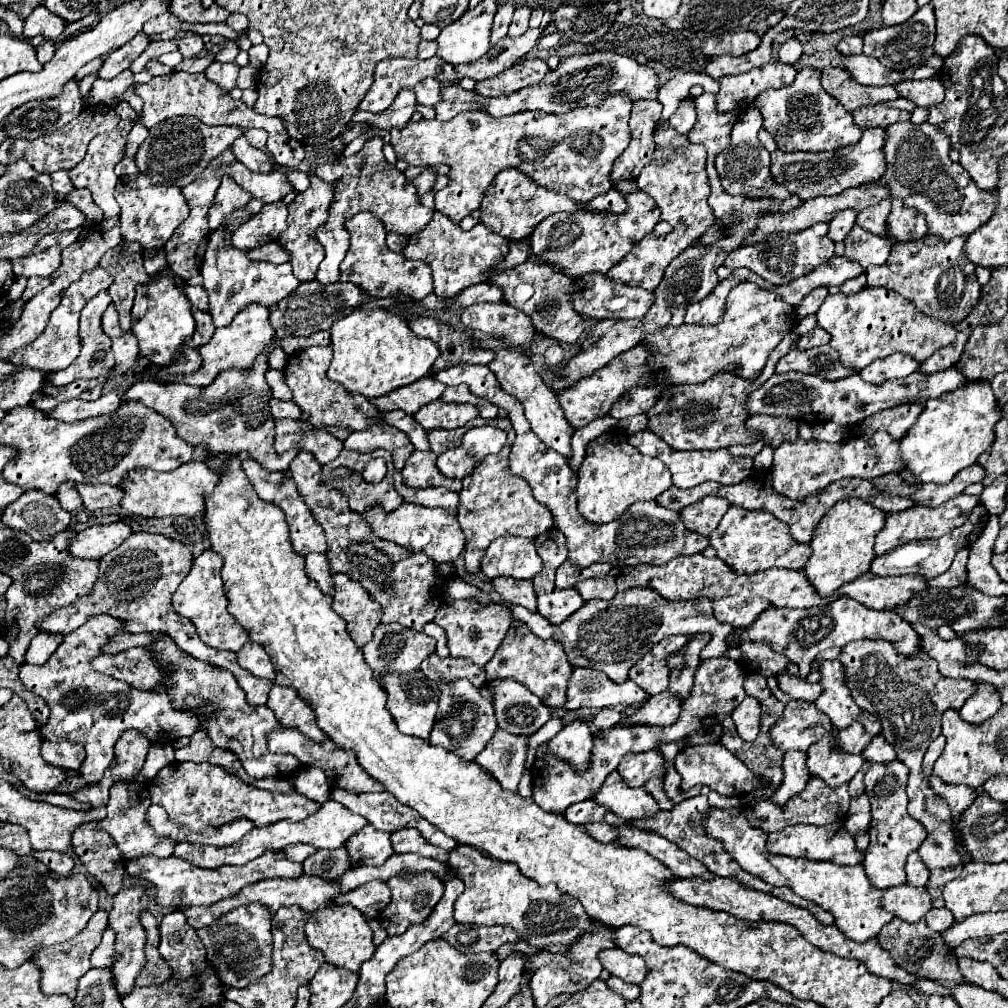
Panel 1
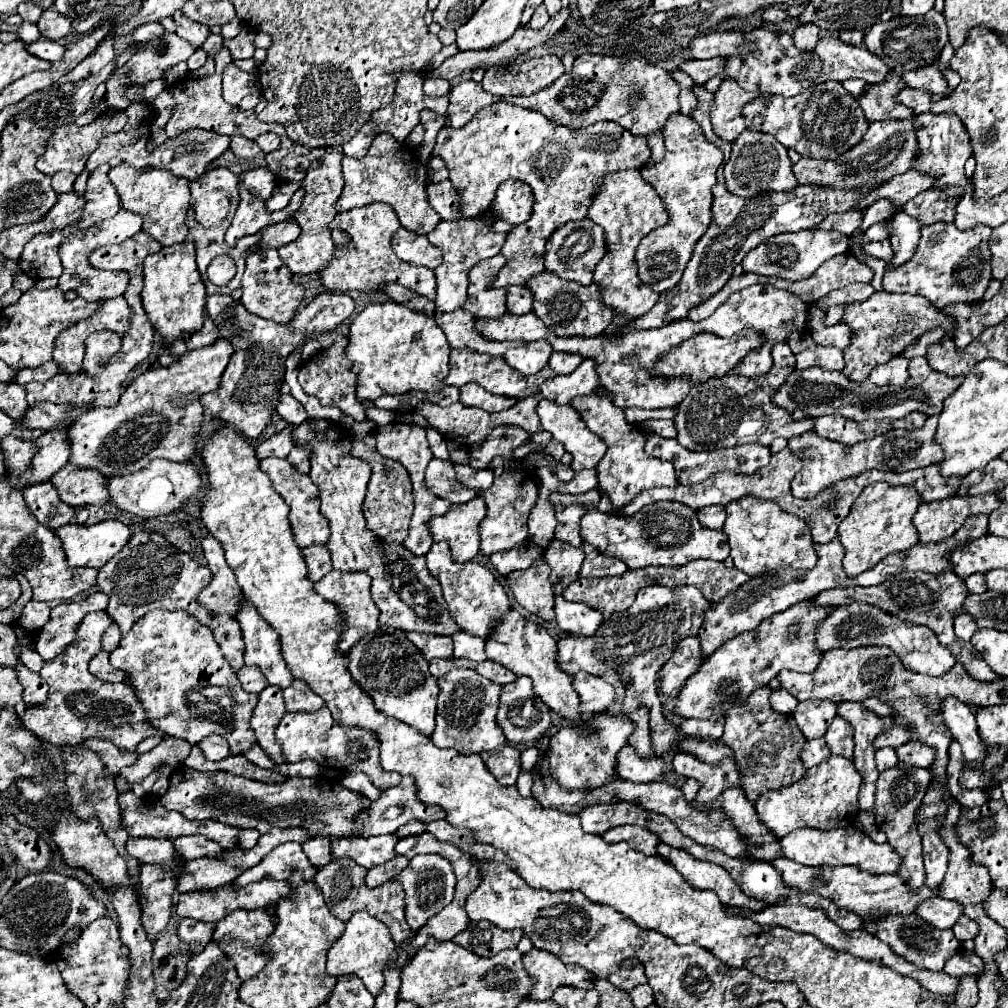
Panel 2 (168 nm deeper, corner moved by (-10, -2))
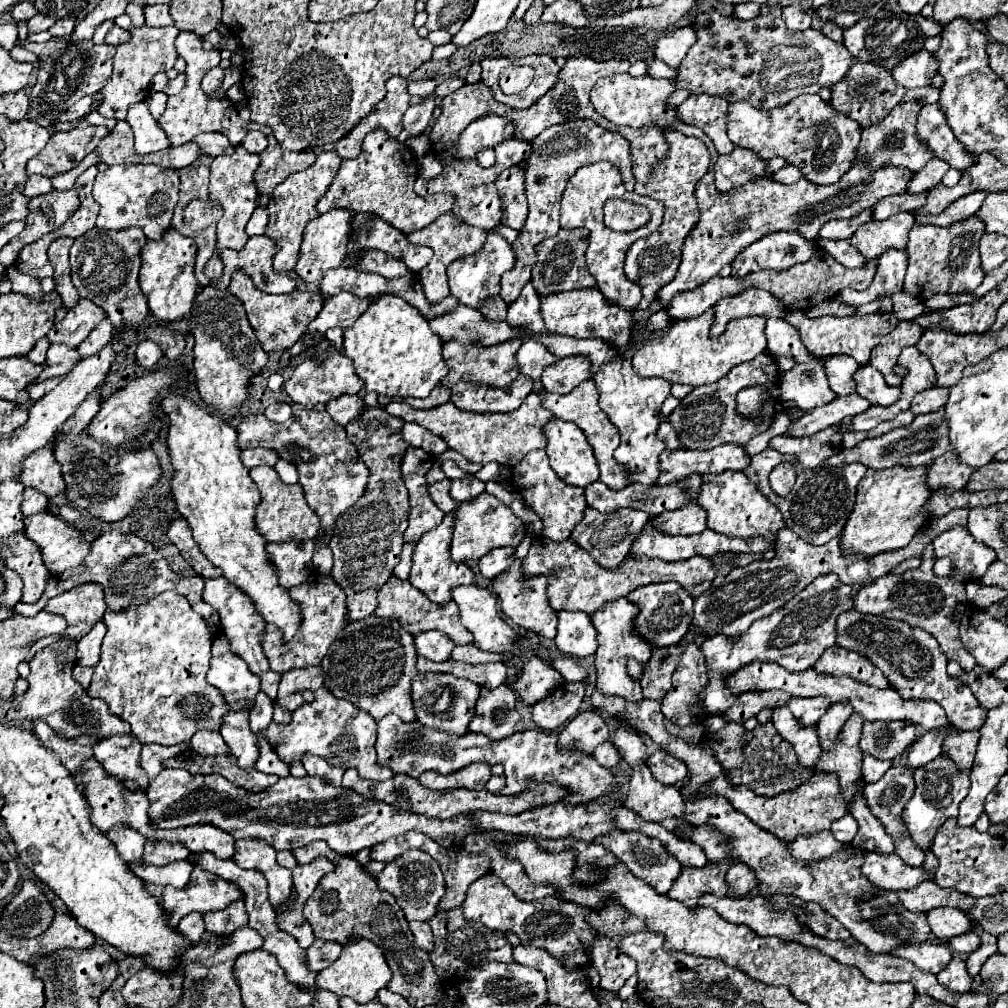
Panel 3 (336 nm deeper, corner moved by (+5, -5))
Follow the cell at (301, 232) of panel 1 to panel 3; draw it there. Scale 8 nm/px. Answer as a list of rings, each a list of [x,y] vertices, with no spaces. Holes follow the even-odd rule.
[[[334,150],[330,152],[322,152],[316,162],[302,170],[302,172],[294,172],[290,174],[276,190],[274,194],[270,196],[270,202],[268,202],[268,214],[270,214],[270,220],[268,220],[268,228],[266,228],[266,236],[276,240],[276,254],[274,254],[274,270],[278,274],[286,274],[286,272],[292,272],[296,268],[296,262],[300,258],[300,246],[302,246],[302,232],[306,228],[306,224],[310,220],[314,220],[318,216],[316,212],[316,204],[318,200],[326,194],[326,190],[330,188],[334,176],[336,176],[336,168],[340,166],[340,156],[336,156]]]

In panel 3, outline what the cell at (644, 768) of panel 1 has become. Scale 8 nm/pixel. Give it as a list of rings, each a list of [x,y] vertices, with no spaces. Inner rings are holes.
[[[610,742],[604,744],[604,746],[600,746],[600,748],[596,748],[596,752],[594,752],[592,756],[594,756],[594,760],[596,760],[600,766],[604,766],[604,768],[608,768],[608,770],[614,770],[614,768],[620,766],[620,756],[618,756],[616,748],[612,748]]]

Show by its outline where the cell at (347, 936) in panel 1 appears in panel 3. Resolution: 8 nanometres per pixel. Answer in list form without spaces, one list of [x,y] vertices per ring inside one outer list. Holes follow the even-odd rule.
[[[352,936],[352,940],[348,940],[348,944],[342,946],[342,954],[338,956],[338,960],[334,960],[328,968],[316,974],[316,986],[330,990],[338,996],[348,996],[360,1004],[366,1004],[376,998],[378,990],[384,988],[390,978],[392,978],[392,972],[386,964],[384,952],[380,952],[380,948],[372,940]]]

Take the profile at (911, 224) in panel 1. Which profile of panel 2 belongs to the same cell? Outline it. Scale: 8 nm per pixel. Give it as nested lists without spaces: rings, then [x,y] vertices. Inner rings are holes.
[[[947,187],[947,189],[927,189],[919,197],[907,201],[903,211],[911,217],[919,219],[921,225],[931,225],[935,221],[953,223],[955,221],[955,205],[963,197],[963,189]]]

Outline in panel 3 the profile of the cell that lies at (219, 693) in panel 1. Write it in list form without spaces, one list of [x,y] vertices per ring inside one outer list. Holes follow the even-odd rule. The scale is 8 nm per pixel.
[[[164,592],[152,598],[148,604],[128,608],[118,614],[106,610],[104,624],[108,630],[102,642],[102,658],[94,666],[92,684],[86,692],[92,698],[106,700],[110,712],[128,722],[132,726],[132,734],[142,744],[174,746],[190,742],[196,730],[220,730],[222,718],[228,712],[228,704],[224,702],[224,696],[218,692],[218,688],[206,682],[206,672],[212,656],[212,636],[204,620],[190,608],[184,596]]]

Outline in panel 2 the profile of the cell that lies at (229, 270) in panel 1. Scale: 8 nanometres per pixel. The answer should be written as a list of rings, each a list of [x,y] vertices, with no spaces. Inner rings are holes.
[[[239,187],[241,193],[241,203],[237,207],[237,213],[233,217],[233,223],[229,225],[227,233],[225,233],[225,241],[227,245],[237,243],[241,237],[249,235],[249,233],[257,233],[259,229],[263,229],[271,217],[271,213],[265,209],[263,199],[255,197],[255,193],[251,193],[249,189]]]

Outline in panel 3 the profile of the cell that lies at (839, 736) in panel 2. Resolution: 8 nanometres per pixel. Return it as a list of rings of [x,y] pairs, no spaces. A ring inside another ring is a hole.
[[[840,702],[840,704],[832,704],[828,712],[820,718],[820,722],[816,724],[816,730],[818,730],[820,746],[824,752],[830,750],[840,740],[842,728],[850,716],[852,716],[852,706]]]

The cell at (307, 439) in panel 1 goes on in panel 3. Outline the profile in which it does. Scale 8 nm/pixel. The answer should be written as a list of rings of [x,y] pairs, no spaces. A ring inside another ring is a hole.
[[[252,448],[252,450],[242,450],[240,460],[246,464],[246,468],[254,468],[260,464],[274,466],[278,462],[278,456],[276,456],[276,452],[272,452],[268,448]]]

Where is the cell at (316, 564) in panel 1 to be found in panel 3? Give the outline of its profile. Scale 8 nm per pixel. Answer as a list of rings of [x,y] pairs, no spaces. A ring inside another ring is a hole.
[[[292,540],[284,544],[268,544],[266,550],[270,552],[270,560],[278,568],[280,584],[284,588],[292,588],[302,584],[314,572],[312,554],[314,554],[314,540]]]

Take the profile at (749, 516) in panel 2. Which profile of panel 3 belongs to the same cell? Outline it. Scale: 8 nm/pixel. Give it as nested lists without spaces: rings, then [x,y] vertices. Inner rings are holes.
[[[722,472],[712,476],[702,476],[704,488],[700,492],[700,506],[708,512],[708,528],[714,532],[720,532],[728,538],[754,538],[760,536],[766,542],[770,542],[772,550],[776,550],[778,532],[786,528],[780,510],[768,502],[752,484],[748,484],[748,478],[742,472]]]

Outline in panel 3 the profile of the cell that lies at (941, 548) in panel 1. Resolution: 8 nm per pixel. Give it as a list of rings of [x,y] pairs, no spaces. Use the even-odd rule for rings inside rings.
[[[958,508],[948,512],[948,516],[942,516],[940,520],[926,520],[922,530],[916,532],[908,548],[902,548],[900,552],[884,552],[884,556],[872,556],[866,558],[860,554],[841,555],[840,536],[832,538],[824,546],[814,546],[804,540],[800,540],[792,530],[784,528],[780,532],[780,544],[776,548],[774,558],[770,560],[756,560],[750,562],[748,566],[734,568],[720,586],[712,586],[704,596],[700,596],[694,602],[694,622],[692,622],[692,632],[704,634],[704,636],[714,636],[714,634],[724,634],[724,636],[738,636],[748,630],[748,626],[764,616],[770,616],[776,612],[780,606],[784,606],[792,596],[802,592],[816,576],[822,574],[837,574],[842,584],[858,584],[864,586],[876,578],[886,576],[890,570],[894,570],[902,560],[908,558],[922,558],[924,548],[946,528],[956,528],[956,526],[966,526],[968,524],[968,510]]]

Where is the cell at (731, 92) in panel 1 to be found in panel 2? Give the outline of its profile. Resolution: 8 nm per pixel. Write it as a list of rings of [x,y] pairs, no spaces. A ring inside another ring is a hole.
[[[723,79],[723,83],[719,85],[715,99],[711,103],[711,125],[713,131],[729,143],[735,143],[735,139],[739,137],[739,133],[743,133],[745,129],[745,119],[741,117],[741,109],[747,101],[755,99],[755,93],[745,93],[737,81],[733,79]]]

